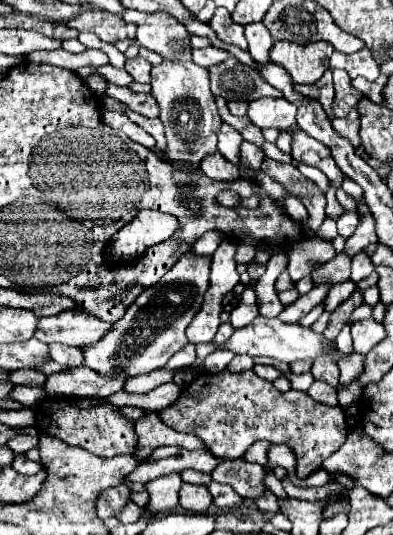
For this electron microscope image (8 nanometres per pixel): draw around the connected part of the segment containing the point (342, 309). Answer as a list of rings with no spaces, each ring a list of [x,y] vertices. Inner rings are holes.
[[[356,289],[342,305],[338,305],[338,309],[330,315],[330,323],[328,323],[328,327],[326,327],[326,331],[324,331],[324,337],[328,339],[328,341],[334,341],[336,337],[338,337],[338,333],[340,333],[340,329],[348,323],[348,319],[350,319],[350,315],[352,315],[352,311],[356,309],[356,307],[360,307],[364,303],[364,297],[362,297],[362,291],[360,289]]]

